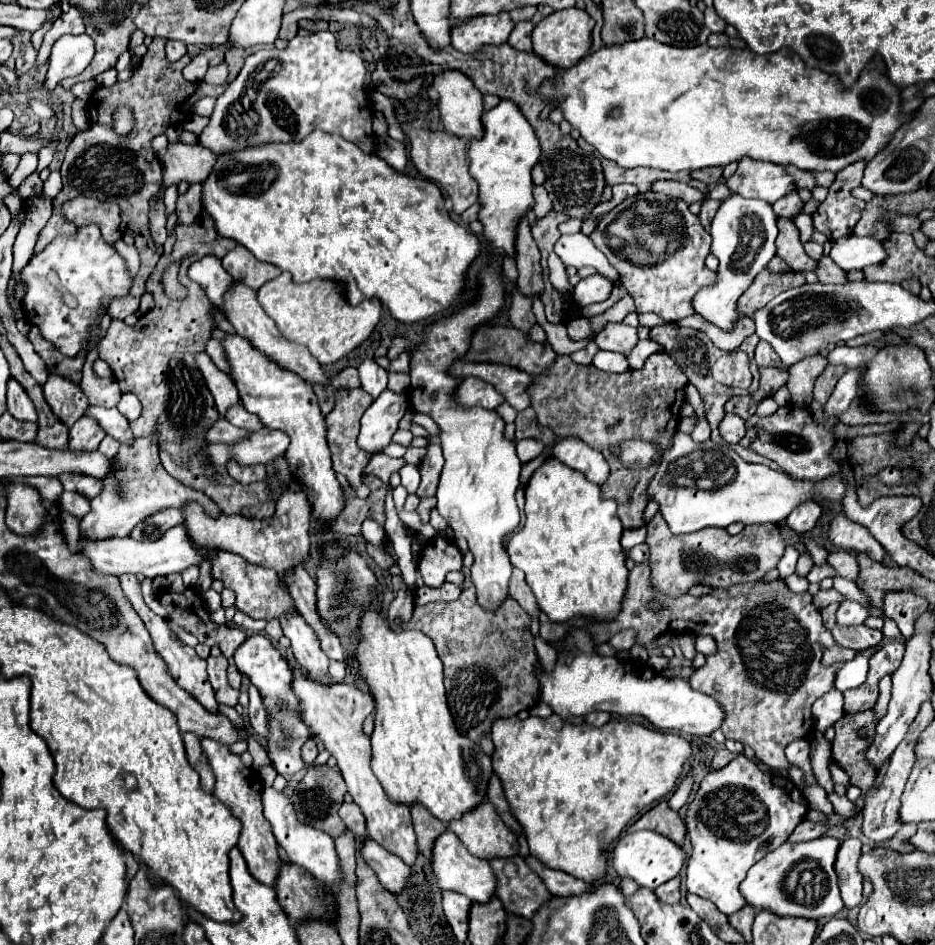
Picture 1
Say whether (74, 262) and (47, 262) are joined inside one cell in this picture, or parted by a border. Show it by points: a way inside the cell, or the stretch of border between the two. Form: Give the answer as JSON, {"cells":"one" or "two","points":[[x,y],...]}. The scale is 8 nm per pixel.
{"cells":"one","points":[[60,263]]}

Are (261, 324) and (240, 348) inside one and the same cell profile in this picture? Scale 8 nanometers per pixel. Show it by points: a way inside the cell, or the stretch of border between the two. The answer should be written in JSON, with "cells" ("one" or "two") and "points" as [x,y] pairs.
{"cells":"two","points":[[236,334],[248,339],[251,345],[255,346],[255,349],[266,355],[272,362],[279,364],[279,367],[292,373]]}

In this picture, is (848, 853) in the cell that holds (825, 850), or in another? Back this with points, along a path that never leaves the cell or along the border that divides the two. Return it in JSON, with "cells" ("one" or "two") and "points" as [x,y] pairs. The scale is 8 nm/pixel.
{"cells":"two","points":[[841,843],[834,868],[838,877],[838,886],[845,910]]}

